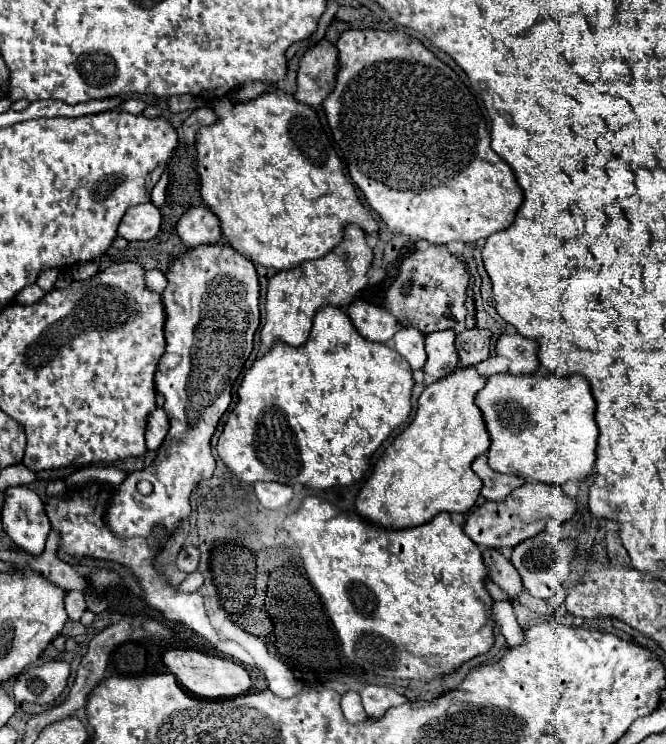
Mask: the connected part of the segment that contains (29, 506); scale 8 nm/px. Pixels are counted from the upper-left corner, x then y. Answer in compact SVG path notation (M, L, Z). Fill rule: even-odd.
M25 486L9 488L5 492L3 526L17 546L33 556L43 554L51 522L45 514L45 504L35 492Z

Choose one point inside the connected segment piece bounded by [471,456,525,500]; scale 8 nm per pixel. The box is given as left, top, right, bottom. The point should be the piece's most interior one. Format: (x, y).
(496, 486)

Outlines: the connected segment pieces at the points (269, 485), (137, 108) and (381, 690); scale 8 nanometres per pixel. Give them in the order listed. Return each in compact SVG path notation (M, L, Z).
M257 482L253 488L259 502L269 510L277 510L293 498L293 488L279 482Z
M137 99L126 100L123 104L119 104L119 106L117 106L117 110L125 110L125 112L135 115L141 114L145 108L146 104Z
M367 684L361 690L361 700L367 716L373 716L373 718L379 718L381 714L385 714L385 710L391 706L399 706L407 702L407 698L395 692L391 686L375 686L375 684Z

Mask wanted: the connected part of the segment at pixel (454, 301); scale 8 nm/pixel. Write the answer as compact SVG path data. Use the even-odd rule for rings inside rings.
M431 244L427 250L417 250L401 262L395 282L385 292L385 308L401 326L413 326L427 336L435 330L449 330L465 320L467 286L469 274L465 272L465 266L449 254L445 246Z

